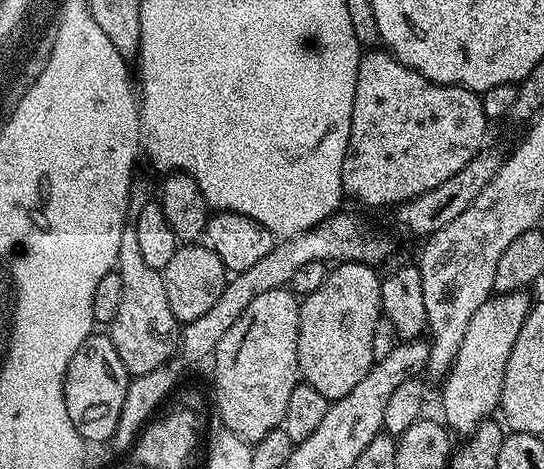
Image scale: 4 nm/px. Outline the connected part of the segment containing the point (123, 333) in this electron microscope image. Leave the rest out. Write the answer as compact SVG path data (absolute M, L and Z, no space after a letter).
M132 185L125 228L121 232L121 249L117 251L115 261L115 270L121 276L121 304L117 308L117 316L109 324L109 337L113 348L117 348L117 356L121 356L121 364L125 364L131 376L164 365L170 354L172 357L173 343L177 338L177 323L173 312L169 312L162 273L145 264L145 256L141 256L141 247L137 244L137 220L148 200L145 187Z

